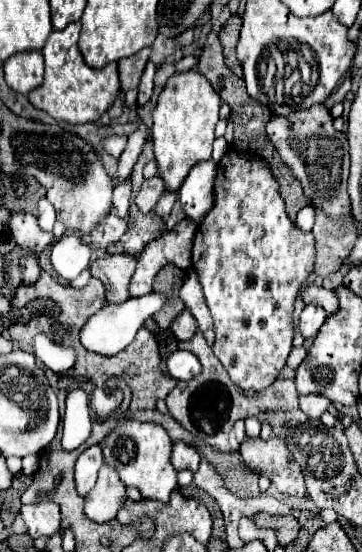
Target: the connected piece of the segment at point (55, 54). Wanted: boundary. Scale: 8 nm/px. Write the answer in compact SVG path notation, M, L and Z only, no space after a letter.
M71 23L63 31L53 31L43 47L45 57L45 79L33 89L27 97L35 109L49 113L57 121L65 121L71 125L95 123L115 101L119 93L119 73L117 63L107 65L105 69L91 69L85 65L77 39L79 39L81 23Z

